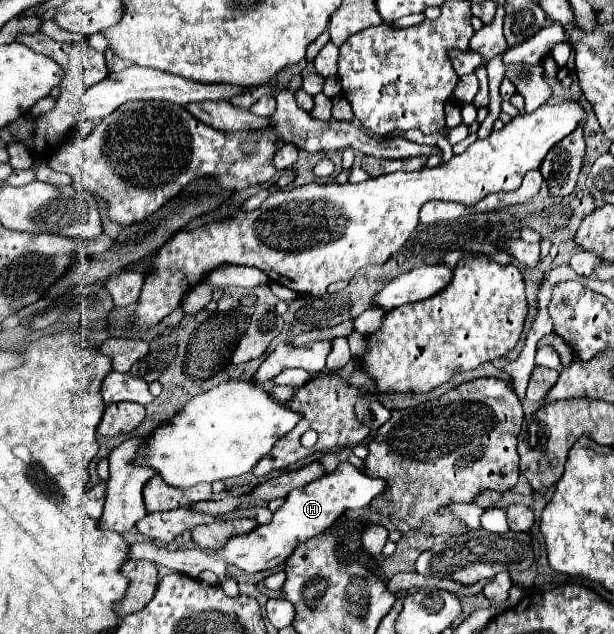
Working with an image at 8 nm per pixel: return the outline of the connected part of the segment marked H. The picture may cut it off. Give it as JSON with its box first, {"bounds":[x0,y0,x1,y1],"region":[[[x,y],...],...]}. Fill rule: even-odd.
{"bounds":[131,463,385,577],"region":[[[339,463],[335,471],[325,473],[323,477],[307,483],[301,489],[295,489],[287,495],[285,503],[273,513],[273,521],[269,525],[259,525],[255,531],[247,535],[239,535],[235,539],[229,539],[223,549],[217,553],[205,553],[201,549],[177,549],[167,551],[163,547],[153,545],[151,541],[135,543],[131,545],[131,559],[145,559],[153,563],[161,563],[171,571],[185,573],[189,577],[197,577],[201,571],[209,569],[217,575],[225,573],[225,565],[233,563],[235,567],[247,571],[247,573],[259,573],[277,567],[283,563],[299,545],[299,539],[311,539],[315,535],[325,533],[345,511],[355,511],[361,507],[367,507],[367,503],[383,491],[385,483],[381,479],[371,479],[363,475],[355,465],[351,463]]]}

